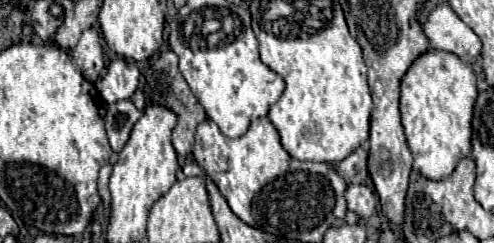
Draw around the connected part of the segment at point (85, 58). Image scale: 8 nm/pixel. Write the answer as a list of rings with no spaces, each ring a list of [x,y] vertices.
[[[86,29],[80,37],[74,53],[78,57],[78,63],[80,63],[84,77],[94,83],[104,71],[104,53],[102,45],[100,45],[98,31]]]

